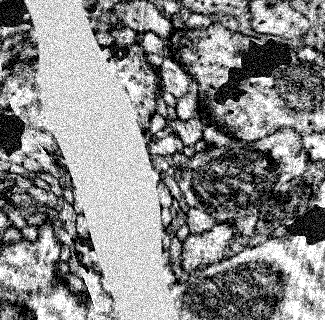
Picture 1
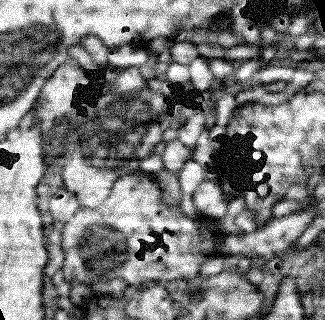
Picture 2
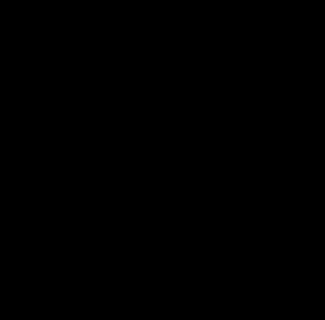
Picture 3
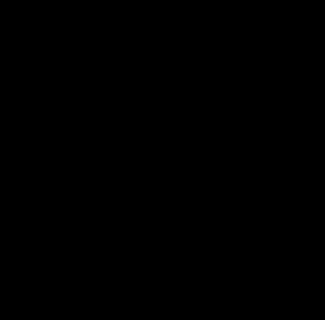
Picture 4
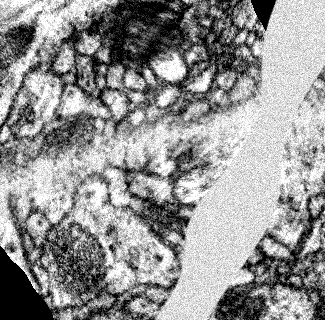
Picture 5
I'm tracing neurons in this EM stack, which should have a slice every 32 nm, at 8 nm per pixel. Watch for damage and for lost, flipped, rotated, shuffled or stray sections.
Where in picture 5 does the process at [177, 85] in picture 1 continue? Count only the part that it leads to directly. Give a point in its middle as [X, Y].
[156, 190]

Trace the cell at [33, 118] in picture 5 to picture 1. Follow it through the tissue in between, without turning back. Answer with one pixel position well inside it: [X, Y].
[198, 251]

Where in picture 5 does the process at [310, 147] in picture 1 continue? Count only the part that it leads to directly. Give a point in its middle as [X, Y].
[38, 226]

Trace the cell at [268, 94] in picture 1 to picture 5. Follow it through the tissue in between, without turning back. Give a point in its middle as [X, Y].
[97, 245]

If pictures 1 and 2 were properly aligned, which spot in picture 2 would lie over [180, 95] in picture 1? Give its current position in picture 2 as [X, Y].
[199, 184]

